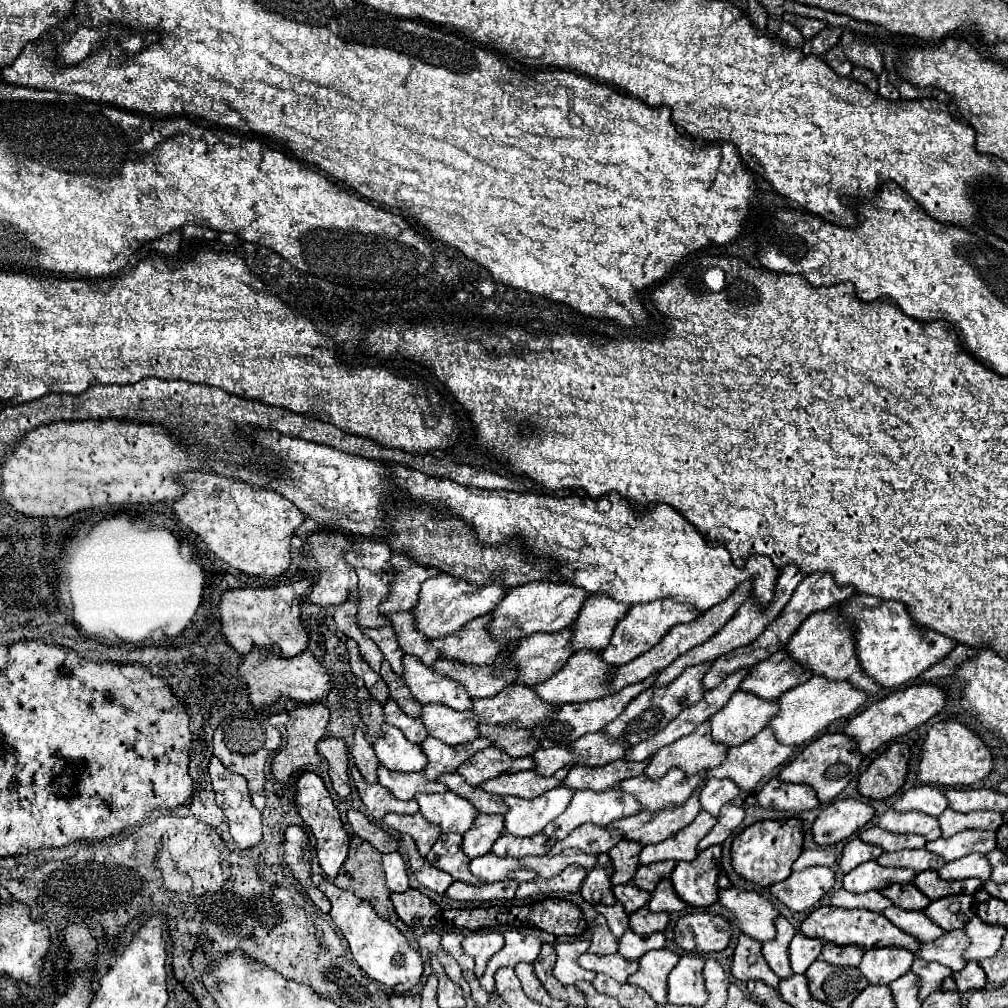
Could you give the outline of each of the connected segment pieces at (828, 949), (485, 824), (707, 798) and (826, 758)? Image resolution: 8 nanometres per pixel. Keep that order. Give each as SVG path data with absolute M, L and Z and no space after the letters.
M825 942L821 950L821 958L825 958L833 966L845 968L845 966L857 966L863 958L863 952L865 950L859 946L837 946L837 944Z
M479 814L473 822L473 828L463 834L463 852L469 858L483 856L491 850L497 836L503 832L503 816L499 814Z
M713 778L699 792L701 808L717 818L721 806L731 802L737 794L739 794L739 788L731 780L717 780L717 778Z
M825 734L825 736L809 742L803 748L803 752L779 772L777 778L783 782L789 782L789 784L801 782L805 786L811 786L817 794L817 800L821 804L827 804L853 780L853 776L857 776L861 760L863 760L863 756L855 750L853 742L847 740L845 734Z

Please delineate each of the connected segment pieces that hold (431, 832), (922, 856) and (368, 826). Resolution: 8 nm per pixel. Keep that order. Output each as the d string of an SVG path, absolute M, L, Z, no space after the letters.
M419 812L417 814L385 814L381 820L387 828L393 828L397 832L405 832L415 840L415 846L421 856L427 856L431 846L435 844L437 836L441 834L441 828L429 824Z
M921 848L921 850L905 850L905 852L885 852L877 858L877 864L889 868L911 868L915 872L925 872L925 870L939 870L945 864L945 860Z
M349 810L349 812L347 812L347 820L349 820L353 832L355 832L361 840L373 844L379 852L397 852L397 848L399 848L397 840L391 838L383 828L379 828L377 824L373 824L369 818L365 818L361 812Z

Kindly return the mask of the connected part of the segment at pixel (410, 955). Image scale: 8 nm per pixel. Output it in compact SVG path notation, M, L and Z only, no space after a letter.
M323 882L319 888L329 898L329 902L331 902L331 912L329 914L333 918L333 922L337 924L337 928L341 930L341 934L345 936L345 940L349 942L353 958L359 966L373 966L373 974L391 976L391 982L395 982L391 986L393 988L397 986L397 992L407 992L415 984L419 984L421 972L423 972L421 956L419 956L417 950L409 948L407 938L393 924L379 918L369 902L359 900L349 890L341 890L331 882Z

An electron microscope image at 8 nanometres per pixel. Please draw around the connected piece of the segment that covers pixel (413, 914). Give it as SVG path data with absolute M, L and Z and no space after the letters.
M409 888L403 894L391 894L391 902L397 916L411 928L431 926L433 920L441 916L441 908L415 888Z

